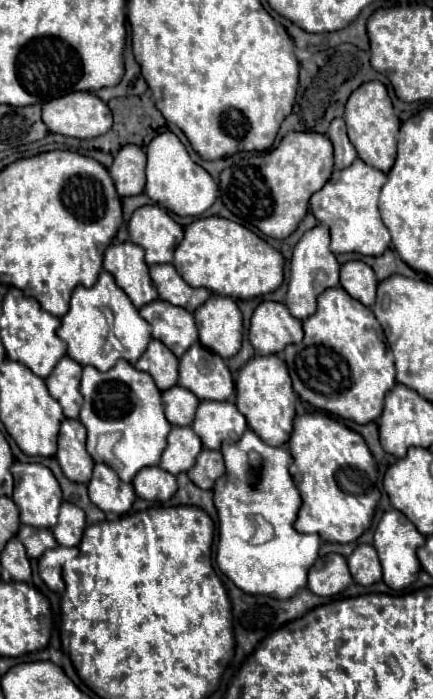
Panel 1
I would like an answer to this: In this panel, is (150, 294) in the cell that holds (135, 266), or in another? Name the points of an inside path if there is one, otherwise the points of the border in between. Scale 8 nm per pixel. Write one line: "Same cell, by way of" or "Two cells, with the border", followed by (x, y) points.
Same cell, by way of (145, 284)

